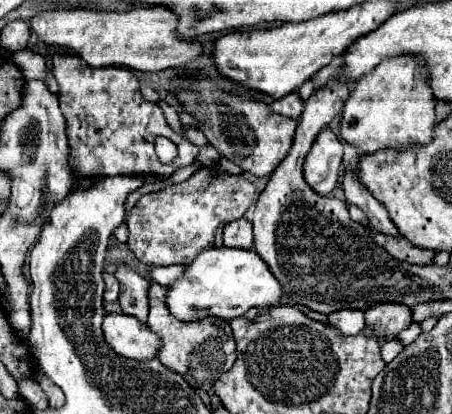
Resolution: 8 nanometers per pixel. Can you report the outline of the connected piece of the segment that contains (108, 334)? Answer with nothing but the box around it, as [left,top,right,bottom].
[102,313,160,361]

